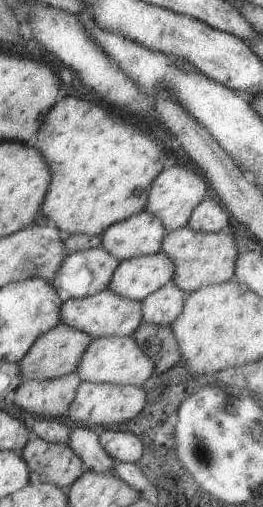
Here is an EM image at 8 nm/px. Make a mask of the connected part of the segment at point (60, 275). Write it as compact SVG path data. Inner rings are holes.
M100 246L69 253L56 270L51 286L61 302L95 294L107 287L118 262Z

